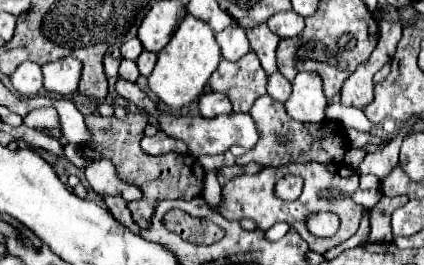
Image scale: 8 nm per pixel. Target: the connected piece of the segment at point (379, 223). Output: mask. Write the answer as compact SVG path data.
M396 196L396 198L382 198L370 214L370 236L368 242L392 242L392 230L390 230L390 216L396 208L404 206L408 198Z

